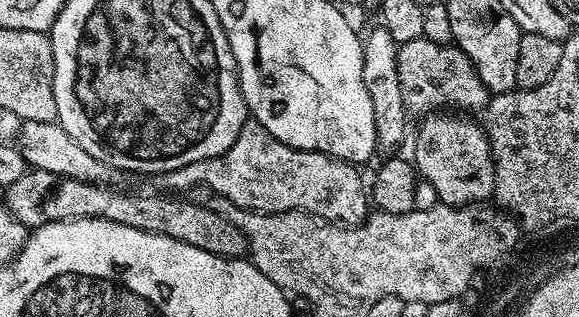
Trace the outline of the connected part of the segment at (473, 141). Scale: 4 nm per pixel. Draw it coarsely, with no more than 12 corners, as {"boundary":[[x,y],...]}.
{"boundary":[[431,113],[413,166],[448,207],[495,193],[487,132],[463,113]]}

